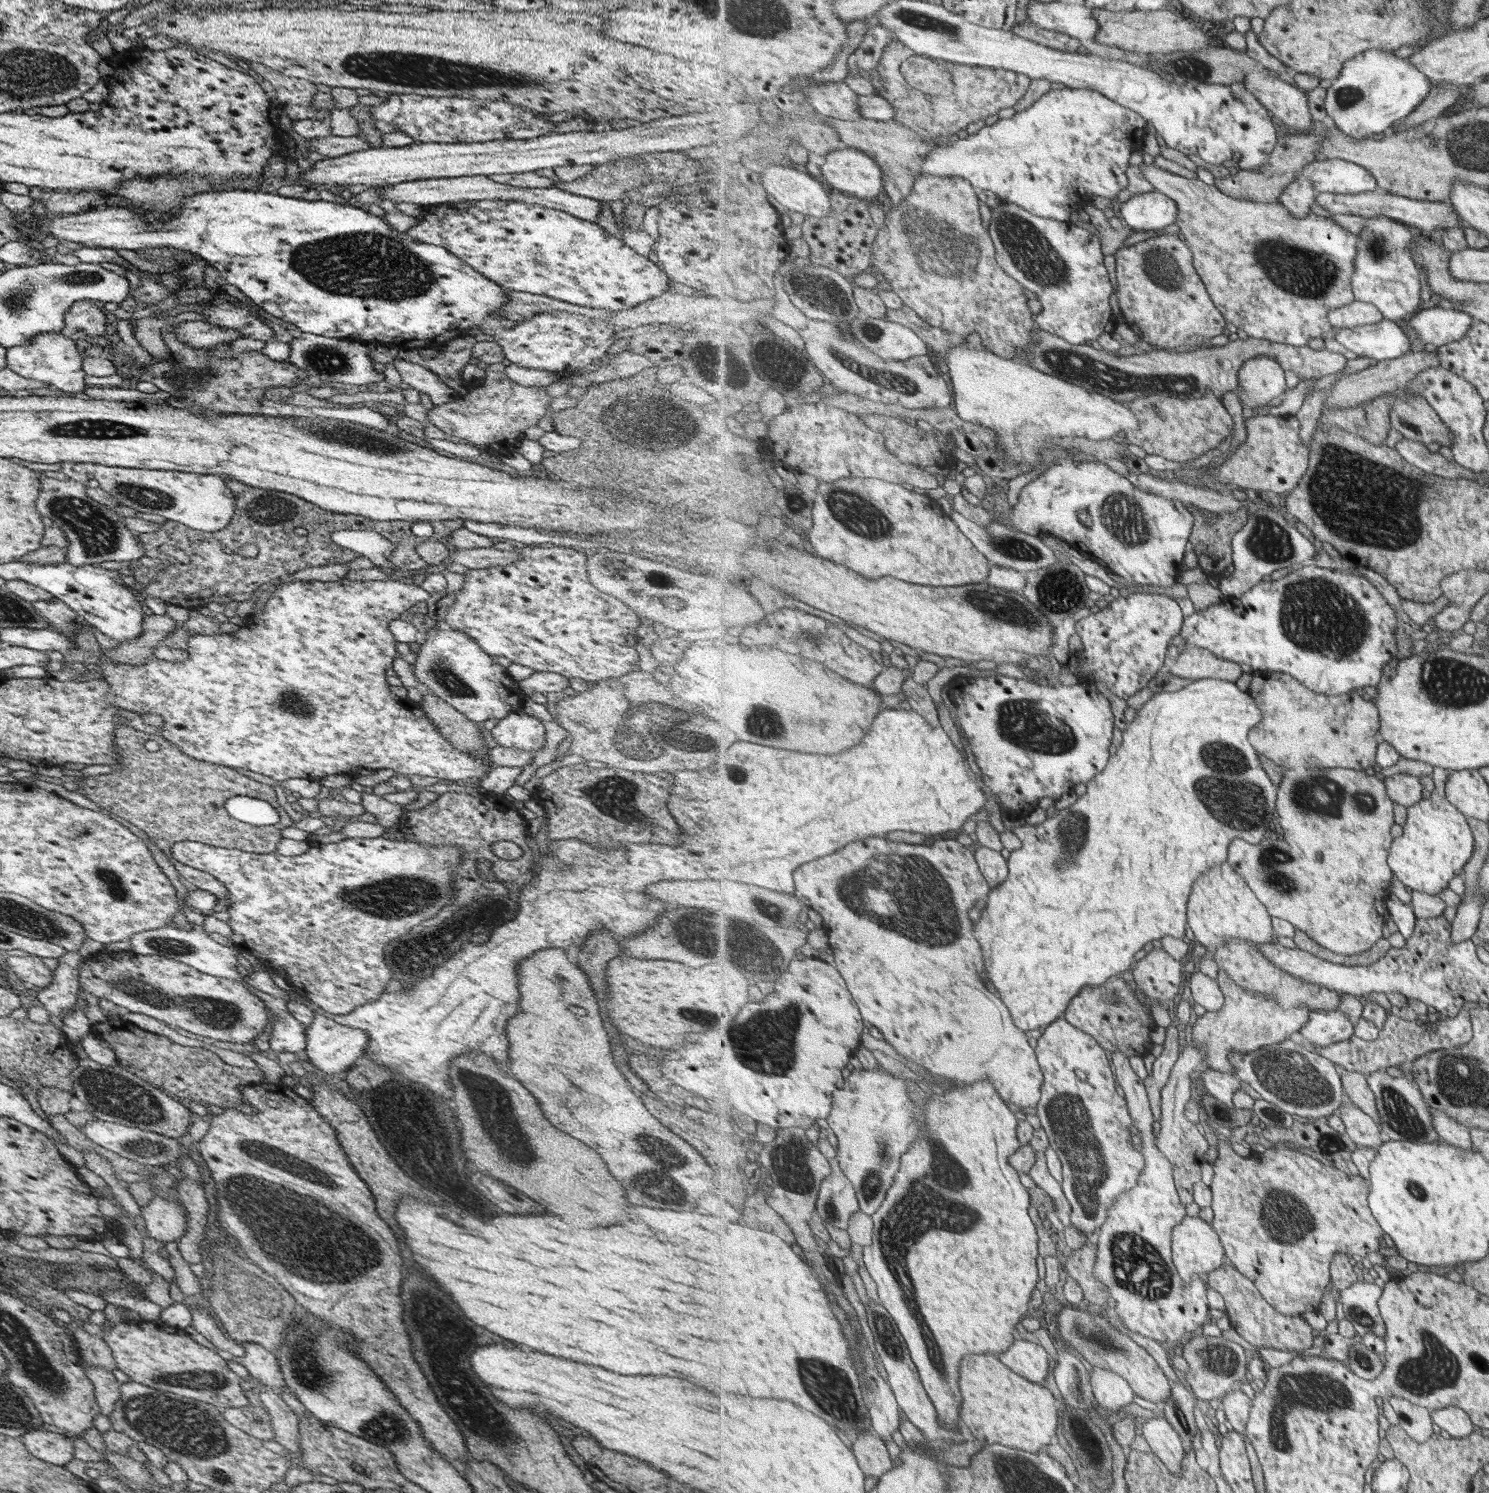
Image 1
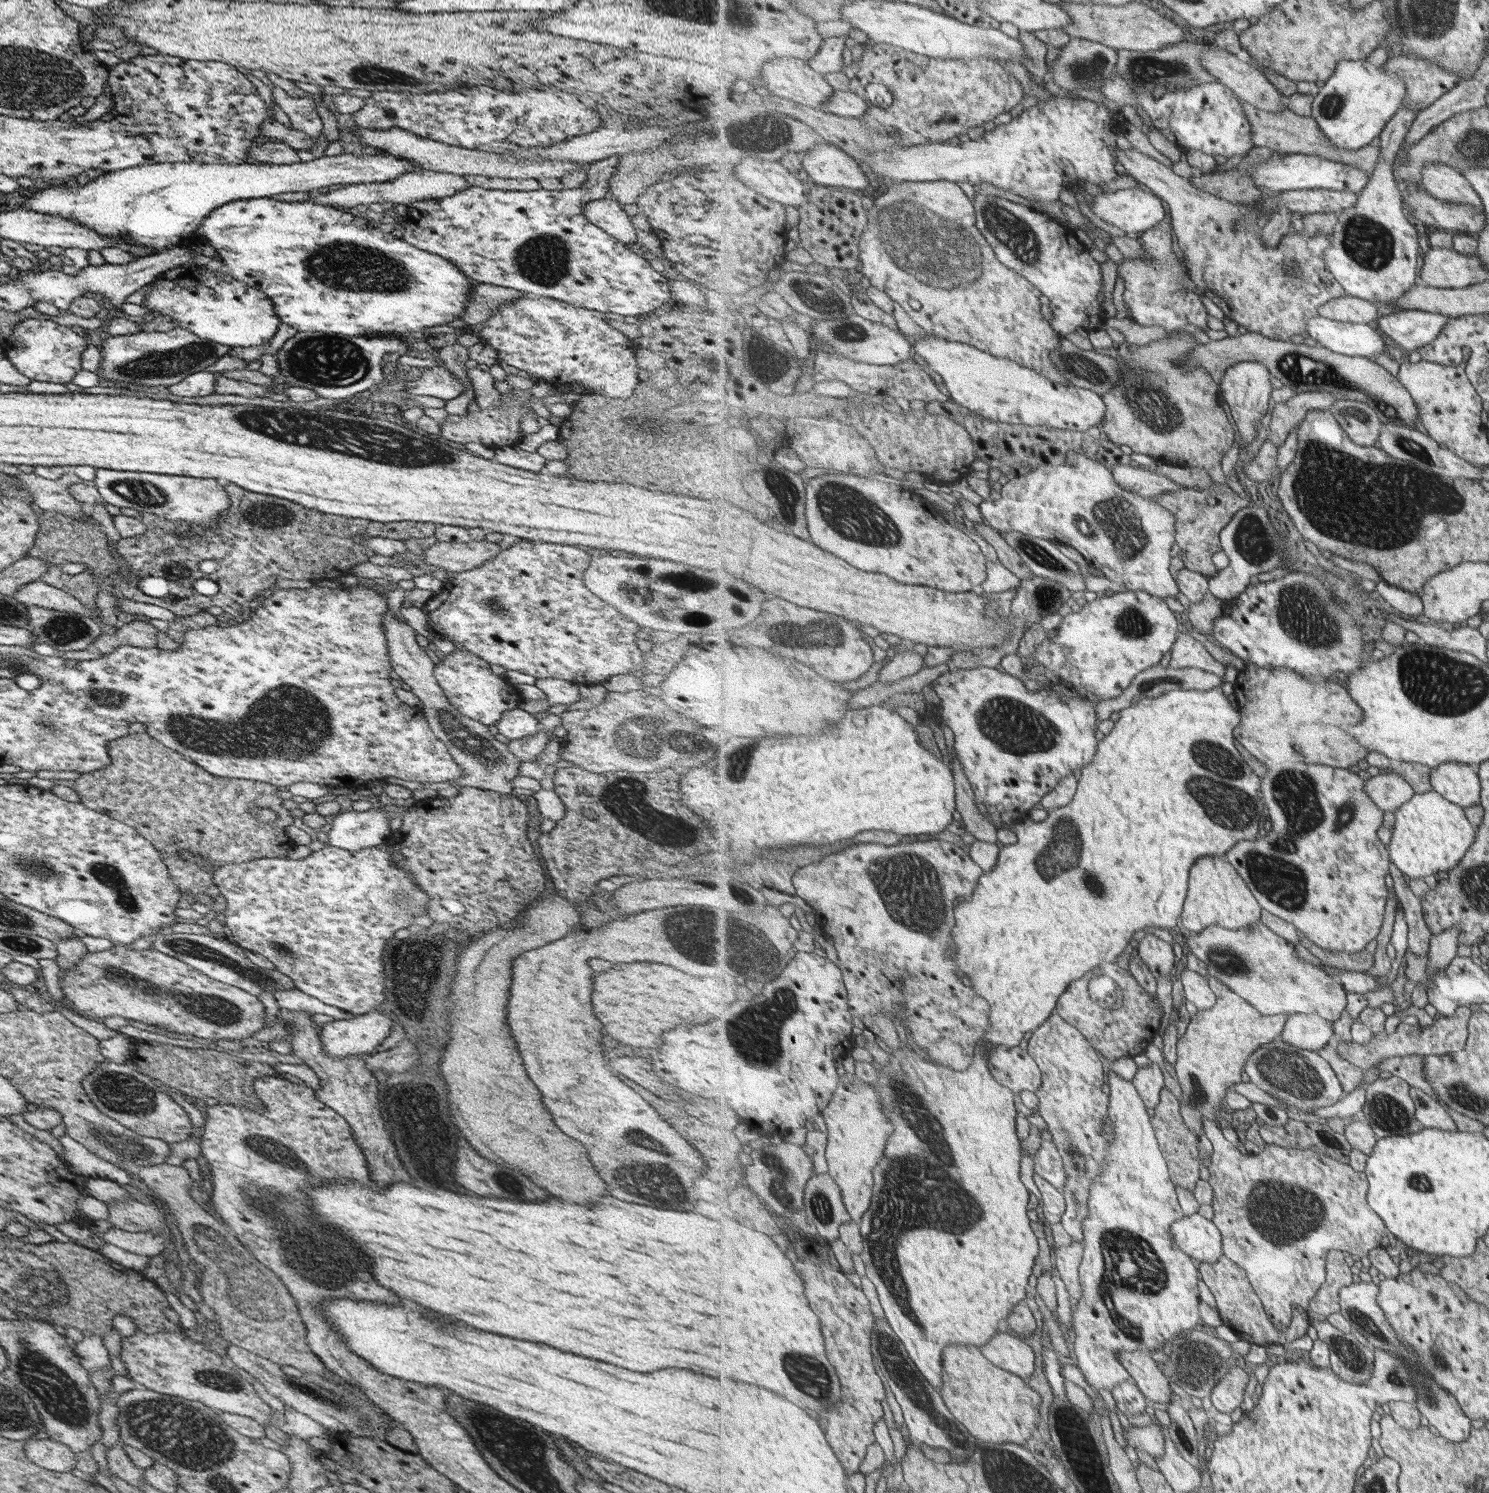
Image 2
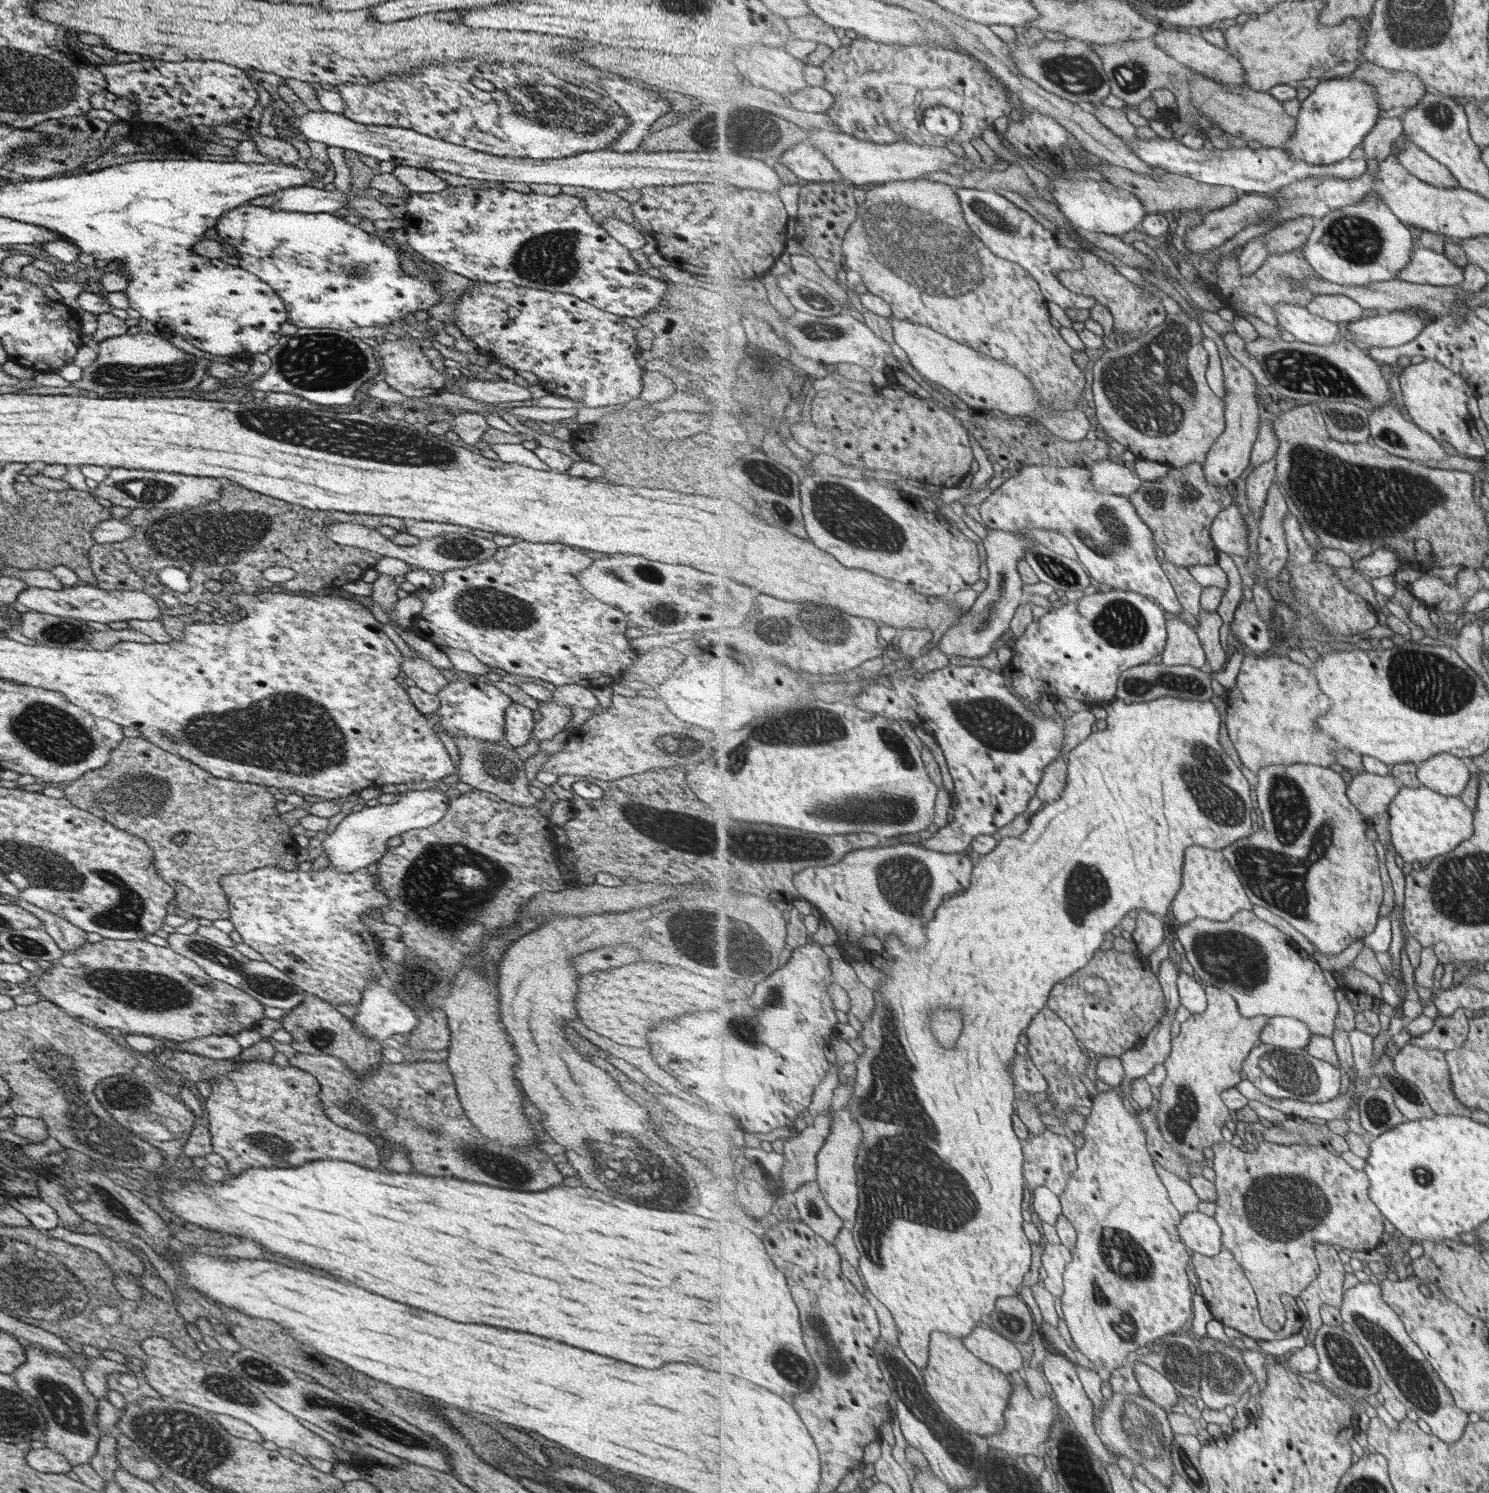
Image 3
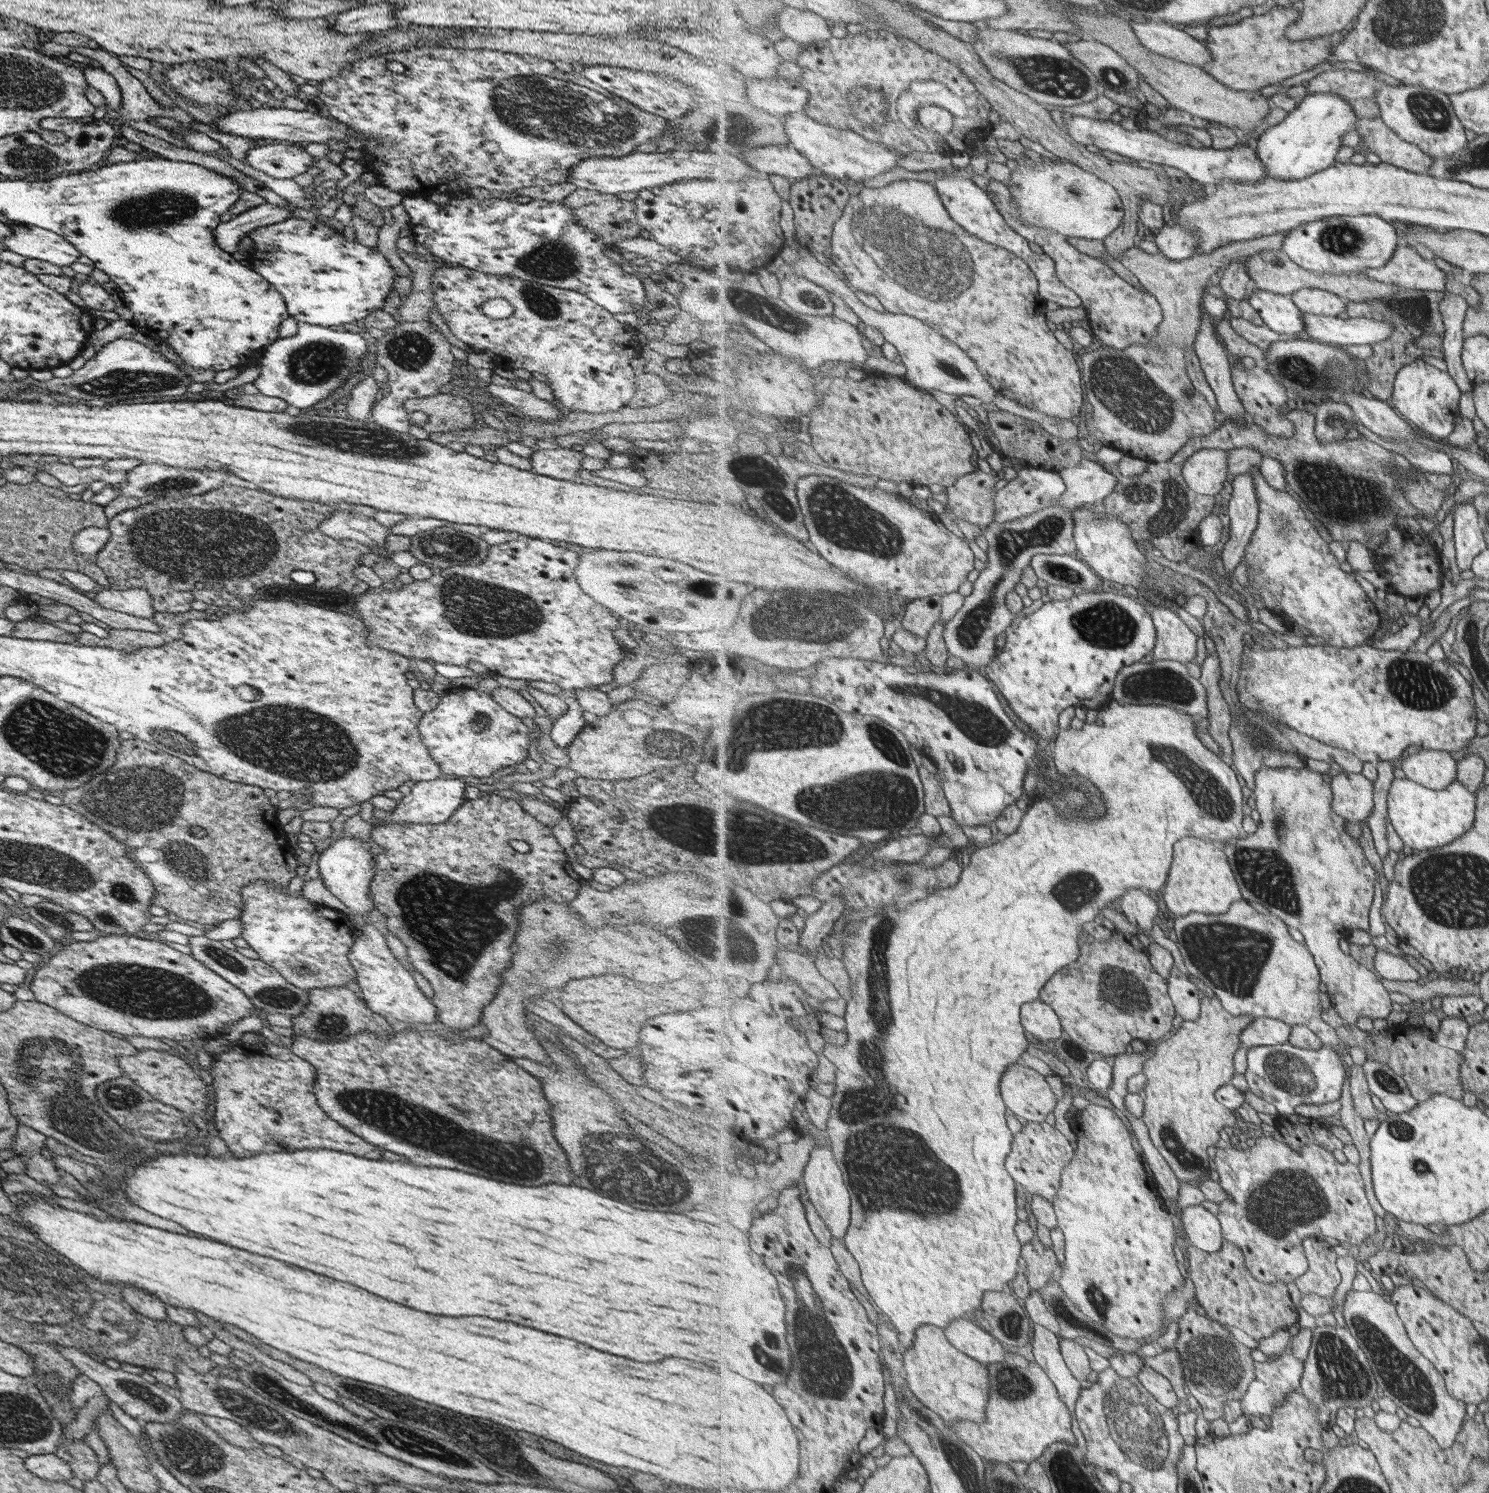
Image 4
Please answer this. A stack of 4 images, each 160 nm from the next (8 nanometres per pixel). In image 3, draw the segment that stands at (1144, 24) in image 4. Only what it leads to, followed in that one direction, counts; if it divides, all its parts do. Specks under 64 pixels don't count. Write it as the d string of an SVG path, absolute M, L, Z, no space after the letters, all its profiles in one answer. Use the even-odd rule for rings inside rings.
M1160 32L1155 34L1153 39L1157 44L1168 52L1173 58L1179 62L1195 69L1197 73L1204 74L1217 82L1228 84L1229 86L1247 86L1246 70L1244 64L1233 56L1227 49L1214 46L1211 42L1207 42L1202 35L1185 34L1185 32Z

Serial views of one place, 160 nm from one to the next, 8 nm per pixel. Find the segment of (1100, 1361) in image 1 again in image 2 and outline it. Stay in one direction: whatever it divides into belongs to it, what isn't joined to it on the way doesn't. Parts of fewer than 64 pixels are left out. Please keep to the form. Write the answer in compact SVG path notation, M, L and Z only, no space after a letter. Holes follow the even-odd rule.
M1119 1351L1118 1359L1122 1368L1129 1372L1143 1394L1150 1400L1160 1403L1171 1403L1173 1391L1163 1370L1149 1355L1149 1351Z

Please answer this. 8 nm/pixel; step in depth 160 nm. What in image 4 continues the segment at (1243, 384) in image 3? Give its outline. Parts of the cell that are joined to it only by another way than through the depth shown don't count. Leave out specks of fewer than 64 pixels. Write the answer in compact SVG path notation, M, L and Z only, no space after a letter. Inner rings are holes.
M1203 449L1196 452L1183 469L1184 479L1191 490L1205 496L1220 496L1229 476L1230 452L1225 449Z

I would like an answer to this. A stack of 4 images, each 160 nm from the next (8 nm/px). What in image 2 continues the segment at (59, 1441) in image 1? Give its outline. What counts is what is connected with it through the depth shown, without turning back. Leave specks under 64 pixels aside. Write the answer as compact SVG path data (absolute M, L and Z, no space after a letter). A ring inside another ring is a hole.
M32 1439L23 1448L26 1457L41 1468L57 1472L69 1472L74 1468L76 1454L59 1442Z

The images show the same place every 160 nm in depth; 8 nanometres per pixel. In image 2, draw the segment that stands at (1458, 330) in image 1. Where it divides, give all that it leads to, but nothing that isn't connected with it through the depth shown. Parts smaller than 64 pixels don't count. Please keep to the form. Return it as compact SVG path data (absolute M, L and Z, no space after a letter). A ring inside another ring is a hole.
M1394 310L1383 312L1375 325L1409 353L1435 342L1451 319L1441 313Z

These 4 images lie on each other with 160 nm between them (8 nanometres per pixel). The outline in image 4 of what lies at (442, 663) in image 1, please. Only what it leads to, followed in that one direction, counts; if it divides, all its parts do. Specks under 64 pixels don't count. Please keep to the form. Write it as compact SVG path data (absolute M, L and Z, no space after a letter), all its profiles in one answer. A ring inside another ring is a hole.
M452 688L441 693L438 703L429 712L422 713L418 731L443 776L484 778L528 758L527 727L520 718L501 708L488 692L477 688Z

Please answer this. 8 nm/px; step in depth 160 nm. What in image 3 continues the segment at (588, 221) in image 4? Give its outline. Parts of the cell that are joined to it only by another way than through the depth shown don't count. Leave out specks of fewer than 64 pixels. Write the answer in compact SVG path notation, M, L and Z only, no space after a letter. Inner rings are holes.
M560 186L561 193L580 198L585 203L589 216L600 224L608 216L614 216L626 223L631 223L634 216L631 210L631 203L621 199L614 192L602 191L584 186Z

